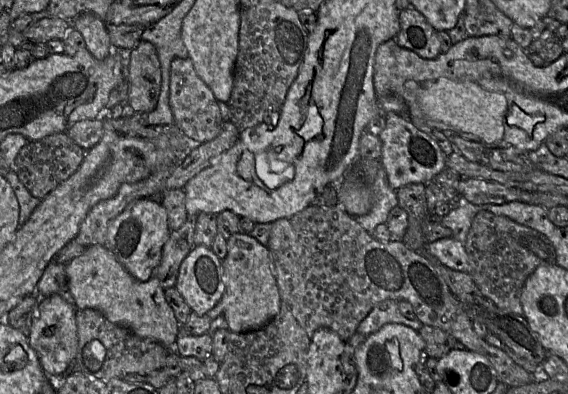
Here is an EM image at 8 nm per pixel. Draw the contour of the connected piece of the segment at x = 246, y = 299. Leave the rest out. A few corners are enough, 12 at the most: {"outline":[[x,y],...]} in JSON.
{"outline":[[227,239],[220,302],[230,331],[259,329],[282,300],[271,254]]}

